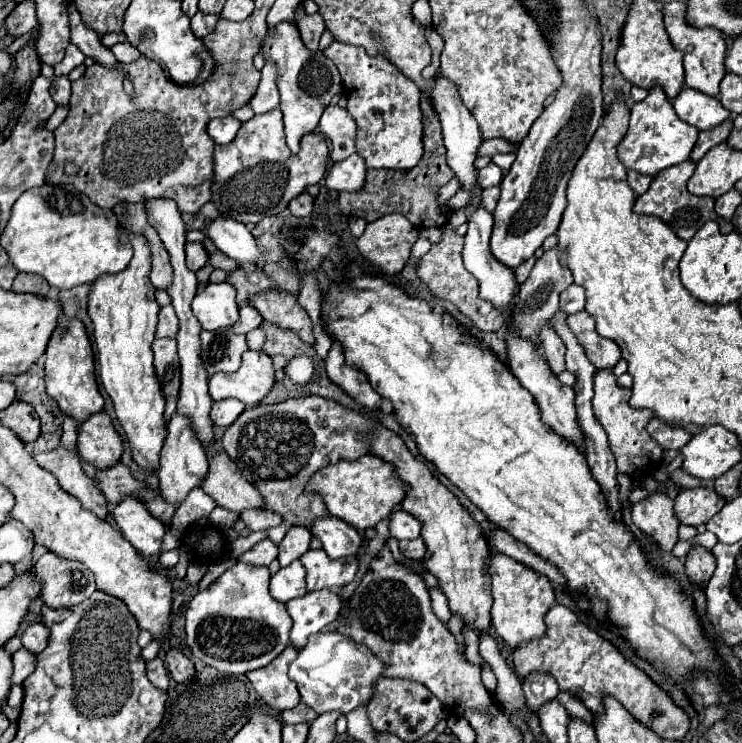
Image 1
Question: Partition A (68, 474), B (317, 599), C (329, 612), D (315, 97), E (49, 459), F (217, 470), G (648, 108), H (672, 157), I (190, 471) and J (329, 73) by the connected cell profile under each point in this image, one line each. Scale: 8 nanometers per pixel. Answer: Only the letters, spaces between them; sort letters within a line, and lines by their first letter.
A E
B C
D J
F
G H
I

